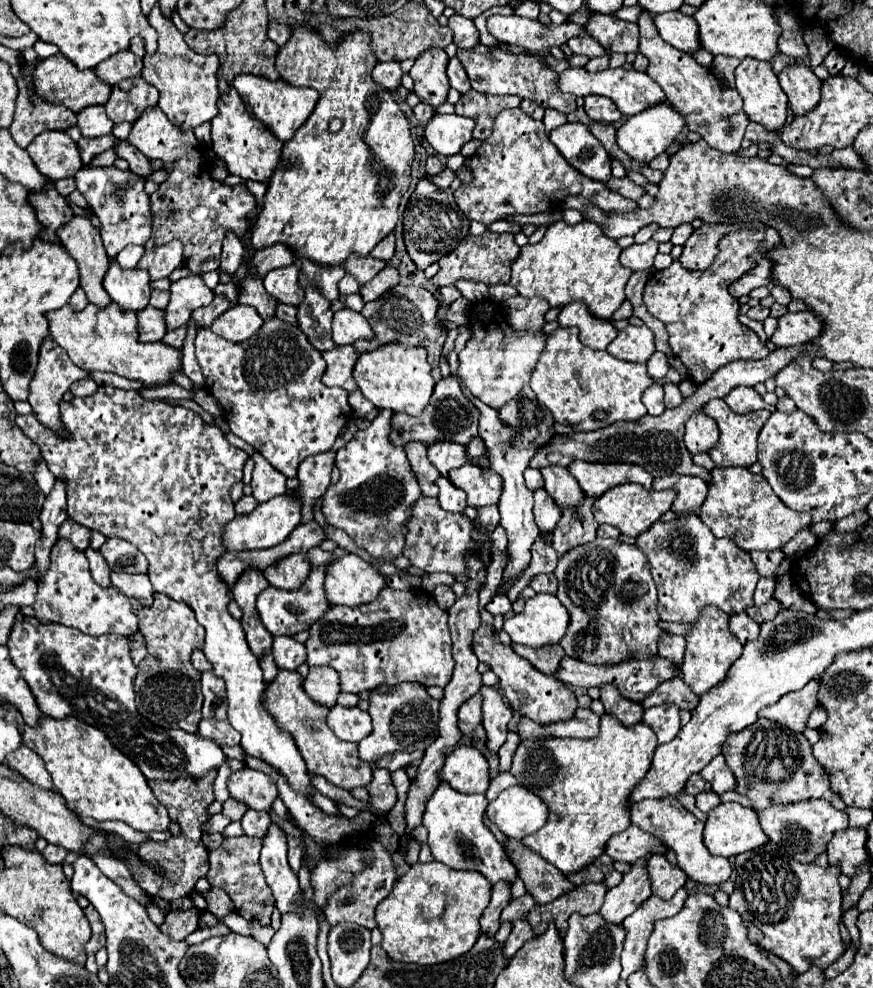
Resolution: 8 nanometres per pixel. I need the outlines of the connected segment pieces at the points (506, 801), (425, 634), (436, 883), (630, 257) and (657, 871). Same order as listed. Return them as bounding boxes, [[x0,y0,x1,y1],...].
[[486,786,548,840],[306,588,454,694],[376,860,490,966],[620,240,658,270],[648,854,688,900]]

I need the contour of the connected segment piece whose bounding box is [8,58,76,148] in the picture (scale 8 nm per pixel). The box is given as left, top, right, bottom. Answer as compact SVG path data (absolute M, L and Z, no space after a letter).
M36 58L32 68L28 66L28 62L22 62L20 76L16 80L18 82L18 100L16 100L14 122L12 122L12 126L8 130L10 130L14 142L20 148L28 148L28 144L38 134L42 134L44 130L68 130L70 126L76 126L76 112L72 112L70 108L64 108L62 104L48 104L48 102L40 100L40 96L36 94L36 90L34 90L34 70L36 70L36 64L38 62L42 62L42 58Z

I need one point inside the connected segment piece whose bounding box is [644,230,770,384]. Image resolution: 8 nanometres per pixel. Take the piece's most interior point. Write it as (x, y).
(705, 333)

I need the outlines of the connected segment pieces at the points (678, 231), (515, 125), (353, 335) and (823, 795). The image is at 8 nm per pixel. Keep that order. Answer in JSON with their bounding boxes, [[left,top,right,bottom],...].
[[672,224,692,246],[454,108,636,226],[332,308,374,346],[722,718,846,810]]

